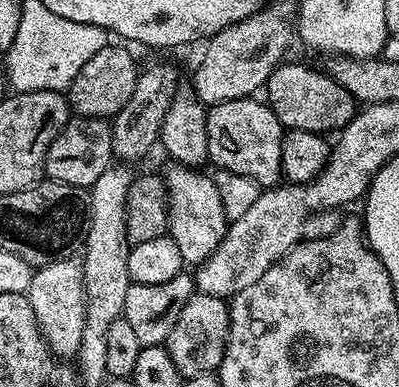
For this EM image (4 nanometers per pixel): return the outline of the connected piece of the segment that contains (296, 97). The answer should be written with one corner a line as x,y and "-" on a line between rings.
282,62
271,73
263,88
269,108
279,117
281,126
294,131
316,131
318,133
340,132
353,120
359,110
358,100
343,85
339,85
332,74
316,71
305,63

